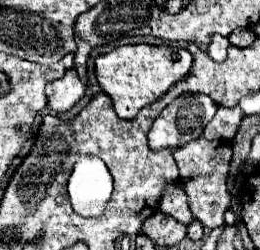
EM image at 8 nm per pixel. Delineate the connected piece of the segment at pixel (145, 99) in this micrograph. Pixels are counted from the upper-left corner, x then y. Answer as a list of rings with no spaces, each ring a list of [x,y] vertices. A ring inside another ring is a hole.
[[[126,45],[96,59],[96,77],[106,95],[112,97],[120,119],[134,119],[146,105],[156,103],[192,69],[192,55],[176,45]]]

